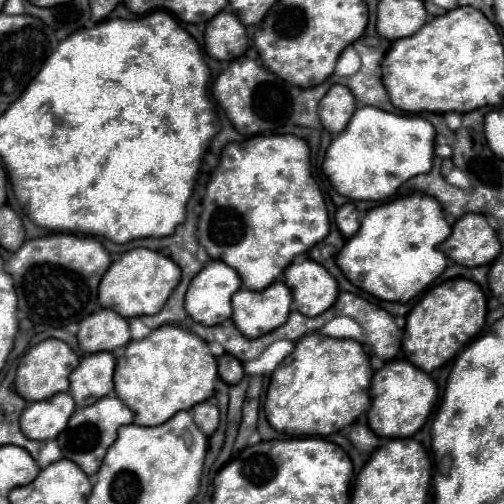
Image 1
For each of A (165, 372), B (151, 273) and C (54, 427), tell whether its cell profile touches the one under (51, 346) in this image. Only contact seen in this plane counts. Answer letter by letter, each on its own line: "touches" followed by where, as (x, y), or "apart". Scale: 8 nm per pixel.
A: apart
B: apart
C: touches (48, 397)

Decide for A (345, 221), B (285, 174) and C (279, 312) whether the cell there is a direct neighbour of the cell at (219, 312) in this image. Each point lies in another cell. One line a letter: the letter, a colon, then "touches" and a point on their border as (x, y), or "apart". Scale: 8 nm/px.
A: apart
B: touches (231, 267)
C: touches (231, 300)

